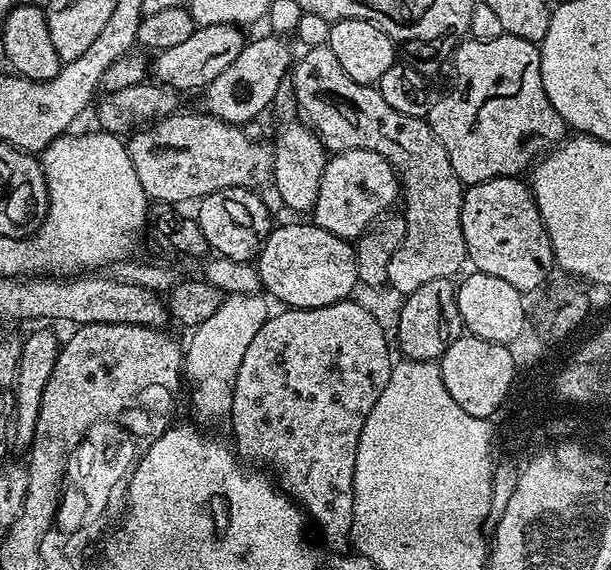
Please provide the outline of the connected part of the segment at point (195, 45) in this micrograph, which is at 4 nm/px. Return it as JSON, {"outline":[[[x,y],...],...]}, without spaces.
{"outline":[[[239,24],[196,27],[183,43],[167,47],[155,54],[155,80],[161,86],[181,94],[188,93],[191,89],[207,89],[210,83],[214,83],[214,79],[218,79],[218,75],[222,75],[222,71],[226,71],[226,67],[230,67],[230,63],[234,63],[234,59],[238,59],[242,47],[246,44],[243,31],[245,30]]]}

